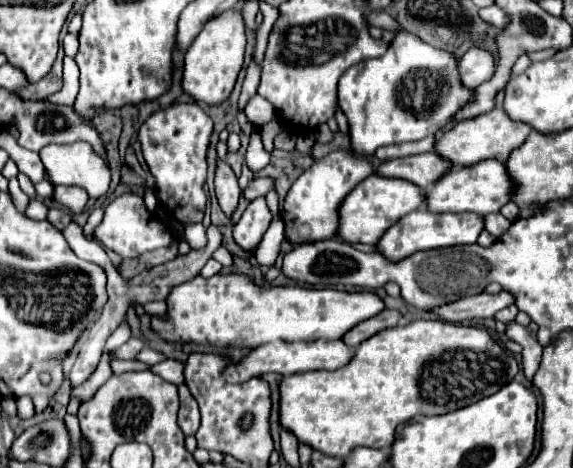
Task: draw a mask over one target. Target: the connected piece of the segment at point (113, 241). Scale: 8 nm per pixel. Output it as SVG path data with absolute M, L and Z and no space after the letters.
M126 192L108 204L104 218L96 226L94 234L104 246L118 252L122 258L138 258L140 254L148 252L148 250L172 246L174 242L180 242L178 236L174 232L170 232L168 228L164 228L160 224L152 226L152 212L146 208L144 198L140 194L134 194L134 192Z

